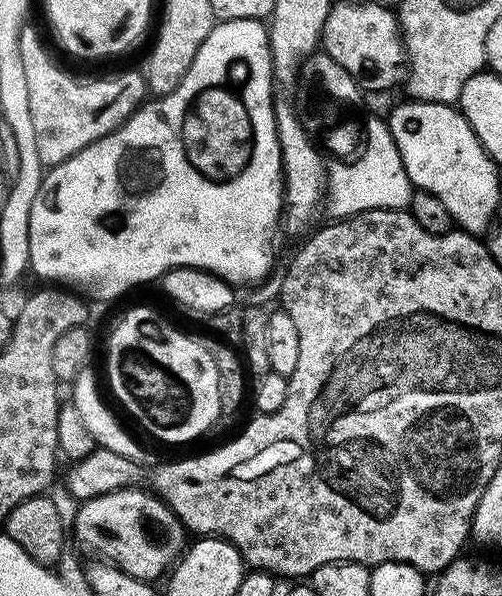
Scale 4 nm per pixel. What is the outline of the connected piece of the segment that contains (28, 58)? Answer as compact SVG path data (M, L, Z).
M22 30L20 49L22 64L25 65L26 84L29 87L29 108L37 137L37 153L44 165L64 163L93 141L117 130L144 102L143 76L138 70L115 75L112 79L78 83L47 56L37 32Z

